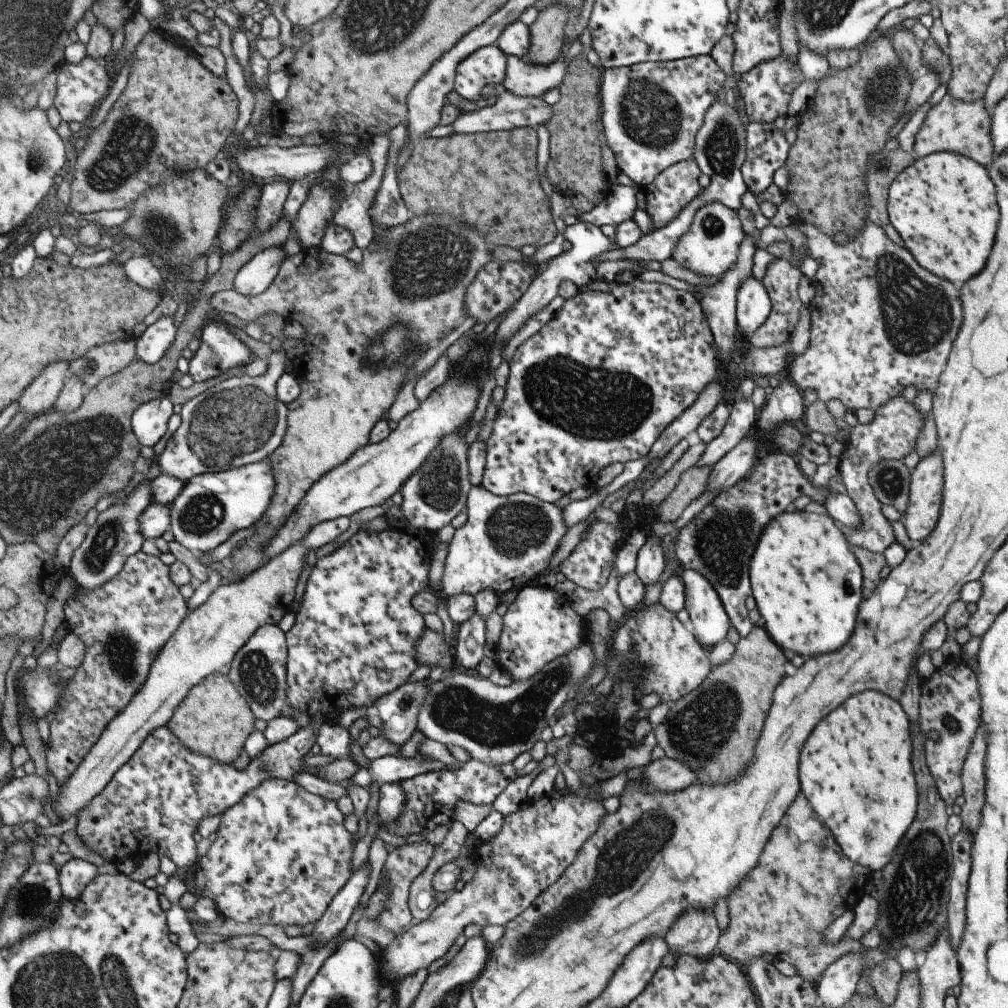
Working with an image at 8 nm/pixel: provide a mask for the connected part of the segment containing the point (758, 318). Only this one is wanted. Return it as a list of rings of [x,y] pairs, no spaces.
[[[749,274],[737,288],[735,318],[743,334],[750,336],[767,320],[771,303],[761,281]]]

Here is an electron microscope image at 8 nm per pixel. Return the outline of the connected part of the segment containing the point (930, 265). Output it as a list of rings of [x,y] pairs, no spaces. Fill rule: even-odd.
[[[936,152],[906,166],[889,185],[886,213],[919,266],[954,285],[973,278],[993,248],[998,218],[995,187],[986,167],[959,154]]]

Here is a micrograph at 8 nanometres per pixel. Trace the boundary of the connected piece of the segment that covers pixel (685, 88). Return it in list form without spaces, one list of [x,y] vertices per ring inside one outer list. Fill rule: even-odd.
[[[709,54],[665,62],[642,62],[633,66],[607,68],[601,71],[599,85],[599,127],[604,143],[613,153],[616,168],[637,186],[651,184],[665,168],[690,159],[694,138],[703,126],[703,114],[715,102],[725,74]]]

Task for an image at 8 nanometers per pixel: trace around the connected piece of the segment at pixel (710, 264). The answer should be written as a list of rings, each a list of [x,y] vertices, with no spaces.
[[[711,202],[697,208],[689,228],[679,236],[671,252],[671,259],[697,276],[721,276],[733,266],[743,235],[737,213],[725,208],[723,204]]]

